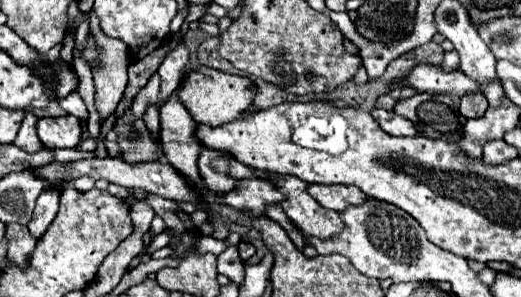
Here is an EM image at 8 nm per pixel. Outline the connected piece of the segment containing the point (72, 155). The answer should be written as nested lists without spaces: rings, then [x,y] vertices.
[[[55,149],[53,150],[55,159],[61,163],[89,159],[95,157],[94,152],[78,151],[76,149]]]

